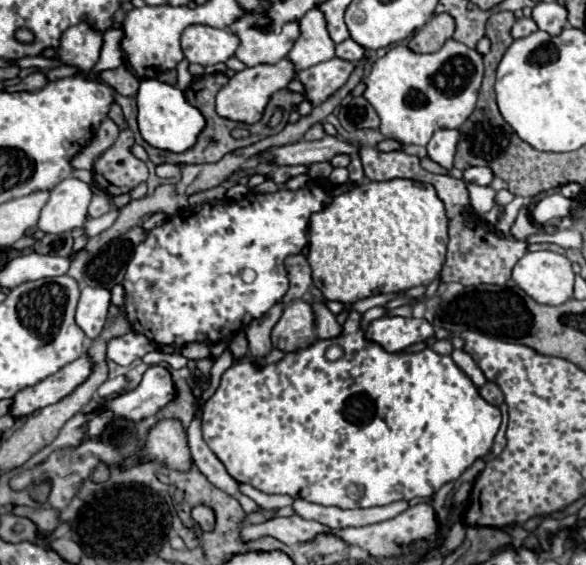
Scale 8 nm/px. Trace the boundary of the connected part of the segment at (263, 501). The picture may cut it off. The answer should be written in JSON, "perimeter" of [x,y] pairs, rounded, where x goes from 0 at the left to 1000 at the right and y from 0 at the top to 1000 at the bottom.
{"perimeter":[[[408,855],[408,869],[415,876],[422,876],[422,880],[428,880],[445,901],[476,901],[476,897],[497,894],[497,887],[500,887],[500,880],[490,880],[490,876],[456,876],[456,873],[445,873],[445,869],[432,865],[422,855]]]}

